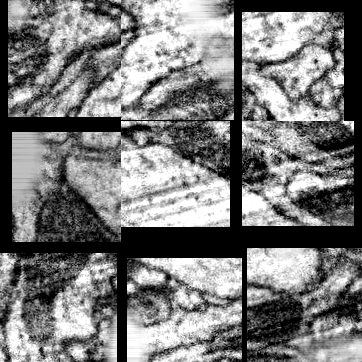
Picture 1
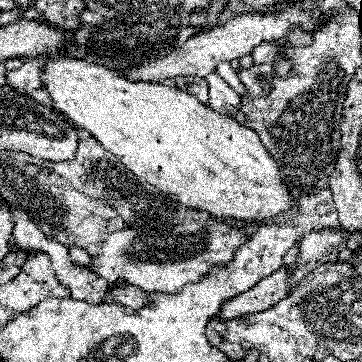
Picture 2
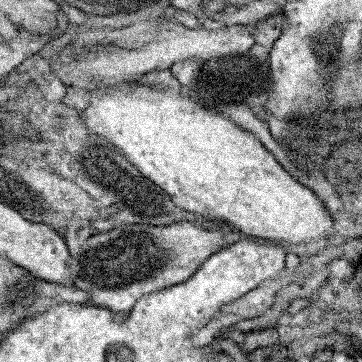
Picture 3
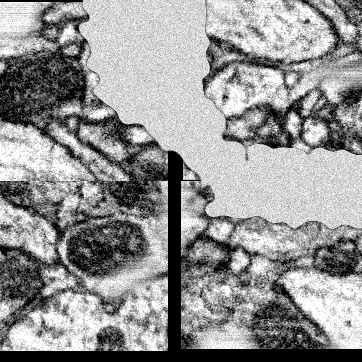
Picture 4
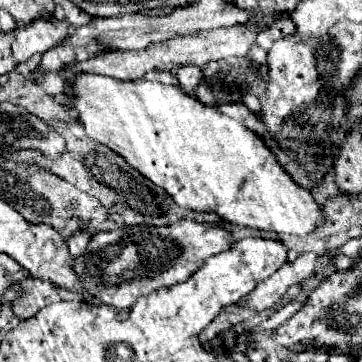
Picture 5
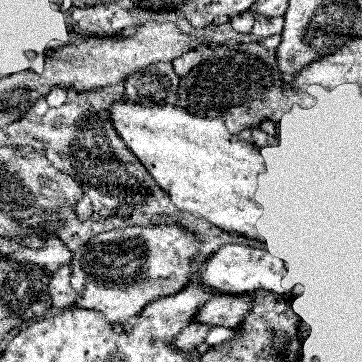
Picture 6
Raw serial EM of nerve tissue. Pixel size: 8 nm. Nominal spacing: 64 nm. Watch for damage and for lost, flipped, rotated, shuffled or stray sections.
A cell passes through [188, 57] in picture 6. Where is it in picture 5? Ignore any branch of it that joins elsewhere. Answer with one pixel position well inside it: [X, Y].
[190, 77]

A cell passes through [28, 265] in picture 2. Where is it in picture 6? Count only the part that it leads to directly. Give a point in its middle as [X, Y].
[63, 296]

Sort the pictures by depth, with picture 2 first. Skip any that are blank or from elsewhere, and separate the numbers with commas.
2, 1, 5, 3, 4, 6

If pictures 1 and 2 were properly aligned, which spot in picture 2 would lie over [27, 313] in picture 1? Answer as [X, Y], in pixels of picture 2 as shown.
[337, 69]

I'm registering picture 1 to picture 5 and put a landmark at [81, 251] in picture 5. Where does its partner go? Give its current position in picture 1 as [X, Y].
[256, 114]

